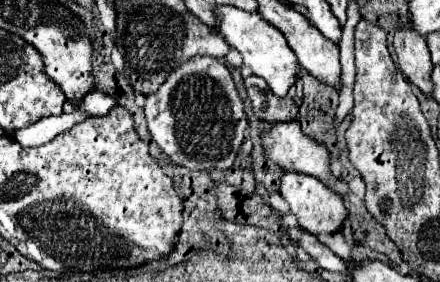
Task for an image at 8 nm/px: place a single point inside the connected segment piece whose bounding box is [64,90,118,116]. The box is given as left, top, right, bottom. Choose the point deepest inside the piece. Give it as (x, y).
(98, 103)

